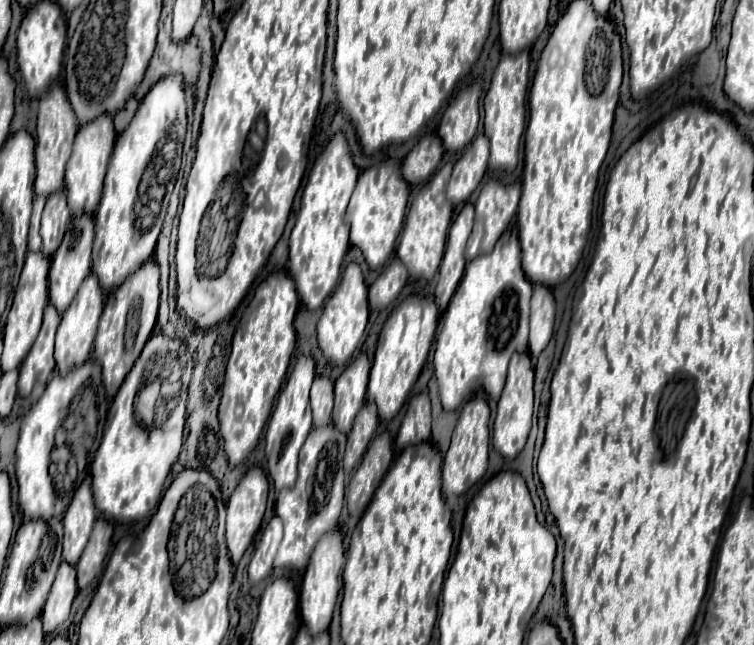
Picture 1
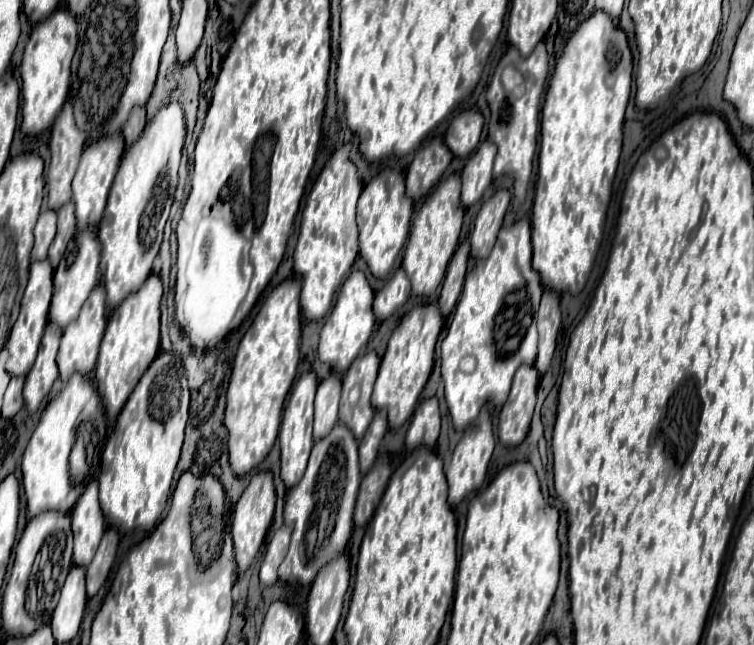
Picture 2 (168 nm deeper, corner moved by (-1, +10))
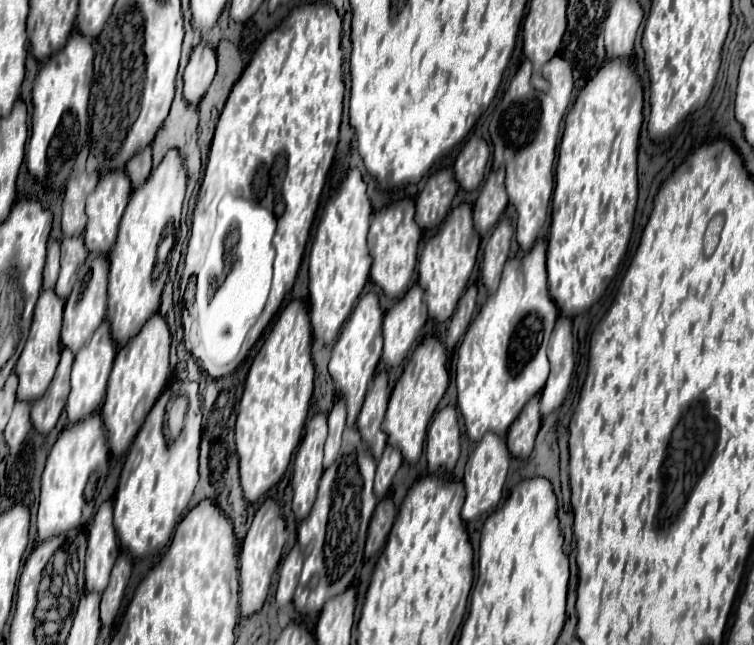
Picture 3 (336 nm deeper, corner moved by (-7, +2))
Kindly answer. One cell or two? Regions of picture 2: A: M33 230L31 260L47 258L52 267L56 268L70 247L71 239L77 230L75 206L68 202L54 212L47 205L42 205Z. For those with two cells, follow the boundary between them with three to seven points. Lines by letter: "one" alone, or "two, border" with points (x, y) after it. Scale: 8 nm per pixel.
A: two, border (55, 211), (56, 230), (48, 246), (47, 257)

